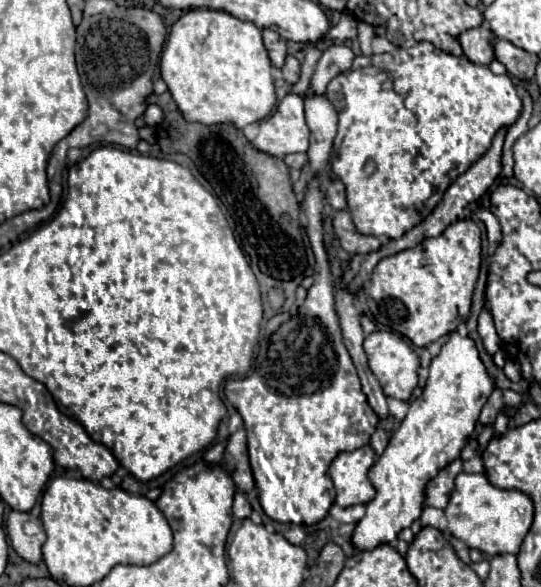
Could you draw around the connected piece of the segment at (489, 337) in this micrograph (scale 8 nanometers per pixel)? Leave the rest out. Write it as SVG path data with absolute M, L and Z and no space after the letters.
M483 310L481 316L479 316L477 332L479 332L479 336L481 336L481 340L483 340L483 346L485 346L485 350L487 350L489 354L495 354L495 352L501 348L499 336L497 336L497 332L495 332L495 326L493 326L491 316L487 314L487 310Z

